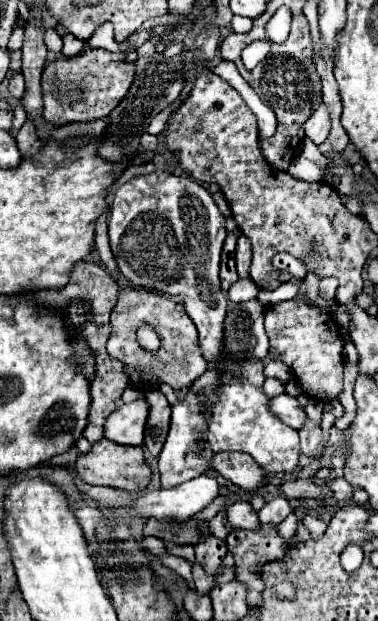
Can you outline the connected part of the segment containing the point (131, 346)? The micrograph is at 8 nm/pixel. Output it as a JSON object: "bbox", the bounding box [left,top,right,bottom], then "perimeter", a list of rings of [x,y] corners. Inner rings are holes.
{"bbox":[107,289,207,391],"perimeter":[[[119,289],[119,301],[111,313],[111,335],[107,341],[107,353],[109,357],[115,357],[123,363],[123,369],[129,375],[129,385],[139,391],[151,391],[153,387],[159,389],[159,385],[163,383],[179,391],[199,379],[207,369],[207,361],[201,357],[199,349],[197,327],[185,313],[185,307],[177,299],[147,289]],[[141,325],[149,325],[157,331],[161,339],[159,351],[151,353],[137,343],[135,333]]]}

